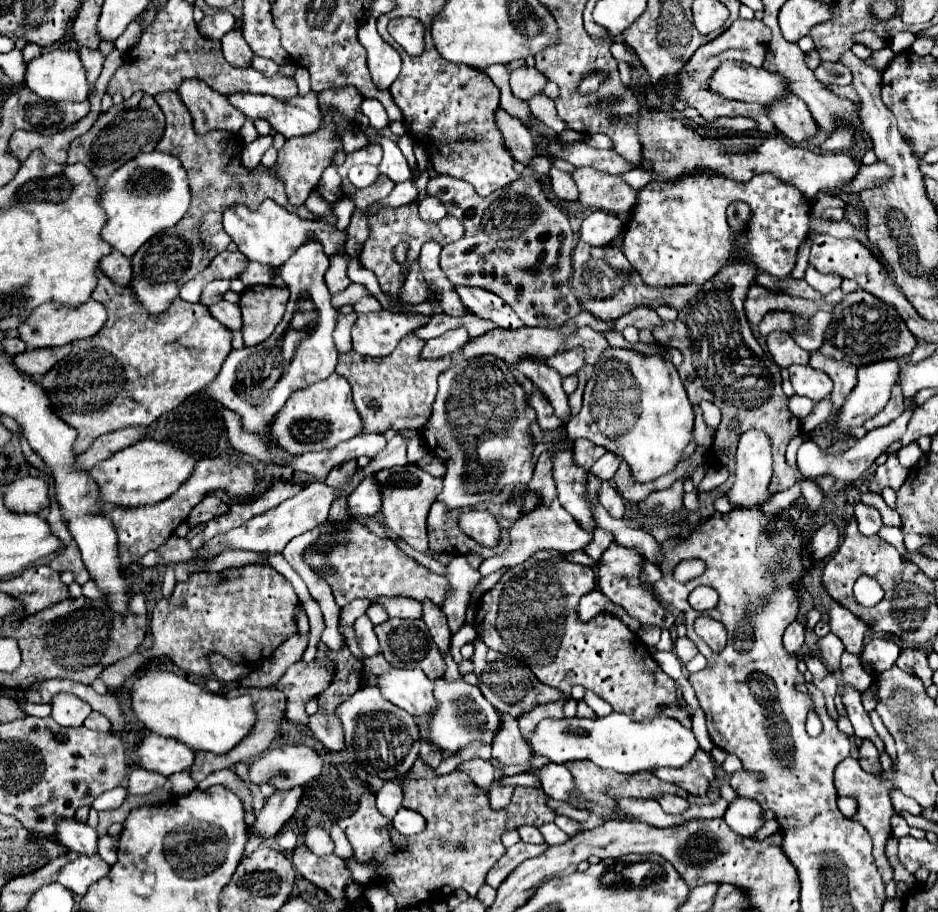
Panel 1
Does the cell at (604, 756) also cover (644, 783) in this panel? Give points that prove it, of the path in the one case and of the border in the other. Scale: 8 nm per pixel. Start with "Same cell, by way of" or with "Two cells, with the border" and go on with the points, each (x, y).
Two cells, with the border (565, 765), (572, 761), (590, 760), (601, 768), (628, 775), (650, 771)

